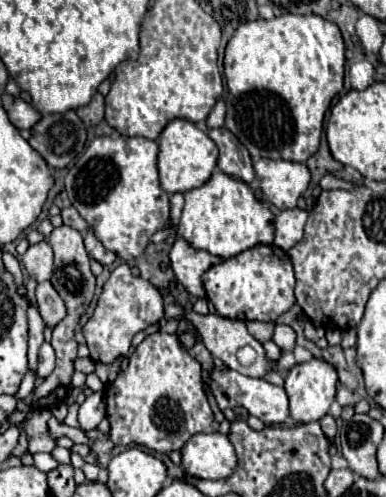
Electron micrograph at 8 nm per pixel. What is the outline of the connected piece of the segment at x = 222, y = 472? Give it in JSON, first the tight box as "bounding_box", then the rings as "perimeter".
{"bounding_box":[181,433,237,479],"perimeter":[[[197,433],[181,449],[183,467],[197,479],[225,479],[237,467],[235,449],[223,433]]]}

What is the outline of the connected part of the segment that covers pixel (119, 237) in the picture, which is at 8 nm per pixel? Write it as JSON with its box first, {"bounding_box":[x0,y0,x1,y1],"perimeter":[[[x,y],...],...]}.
{"bounding_box":[65,135,169,261],"perimeter":[[[121,135],[97,137],[89,143],[87,151],[65,175],[65,191],[71,205],[87,221],[87,225],[93,229],[95,237],[103,243],[103,247],[113,251],[117,257],[125,261],[141,257],[145,247],[149,245],[151,235],[159,231],[169,219],[169,195],[159,185],[157,153],[159,153],[157,143],[143,137],[121,137]]]}

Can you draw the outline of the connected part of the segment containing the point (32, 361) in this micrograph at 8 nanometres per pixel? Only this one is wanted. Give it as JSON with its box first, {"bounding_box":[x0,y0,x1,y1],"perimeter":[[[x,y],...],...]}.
{"bounding_box":[27,303,43,371],"perimeter":[[[29,303],[27,307],[27,319],[29,319],[29,351],[27,351],[27,359],[29,359],[29,369],[35,371],[37,367],[37,353],[39,347],[43,345],[43,319],[37,311],[37,307],[33,303]]]}

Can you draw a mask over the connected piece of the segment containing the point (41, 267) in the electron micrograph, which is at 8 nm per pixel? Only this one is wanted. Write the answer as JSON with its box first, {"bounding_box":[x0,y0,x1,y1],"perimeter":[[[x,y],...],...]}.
{"bounding_box":[23,241,53,281],"perimeter":[[[47,241],[29,245],[27,253],[23,255],[23,265],[27,269],[27,273],[37,281],[47,281],[51,279],[53,273],[53,249],[49,247]]]}

